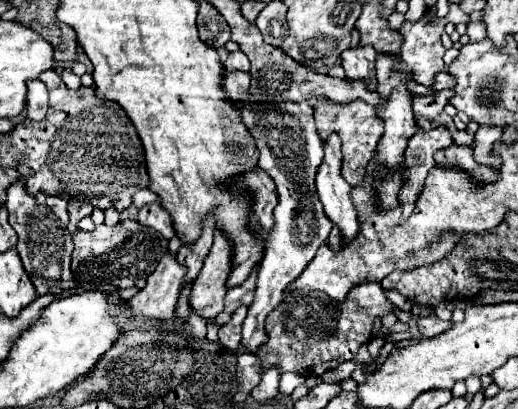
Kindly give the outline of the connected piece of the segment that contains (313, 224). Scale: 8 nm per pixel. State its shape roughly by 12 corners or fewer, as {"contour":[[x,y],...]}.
{"contour":[[233,102],[279,204],[243,322],[247,352],[267,314],[327,242],[315,192],[323,160],[313,106]]}

